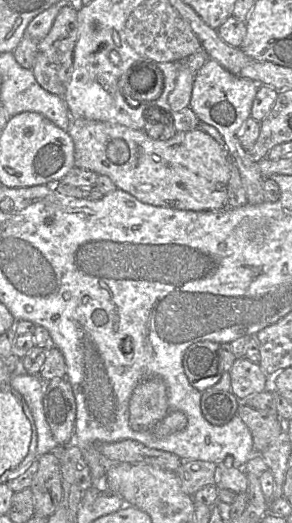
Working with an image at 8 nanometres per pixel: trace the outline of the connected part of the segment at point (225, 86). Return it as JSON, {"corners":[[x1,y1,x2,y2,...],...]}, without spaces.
{"corners":[[208,59,195,75,189,108,199,121,215,127,222,135,224,145,231,160,236,164,244,185,247,204,258,205,265,202,263,177,257,164,250,160,248,152,240,143,240,128,250,116,253,100,259,84,232,74,214,59]]}

